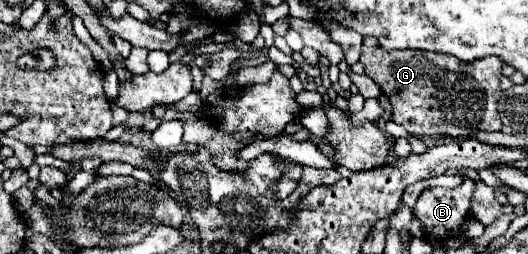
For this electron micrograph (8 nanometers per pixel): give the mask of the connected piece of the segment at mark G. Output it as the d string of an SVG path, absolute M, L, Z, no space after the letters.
M410 49L398 53L360 55L366 75L380 85L390 99L392 121L402 125L416 137L448 137L468 139L478 131L500 131L502 121L498 113L500 69L498 57L482 57L478 61L458 61L440 53L414 53Z

